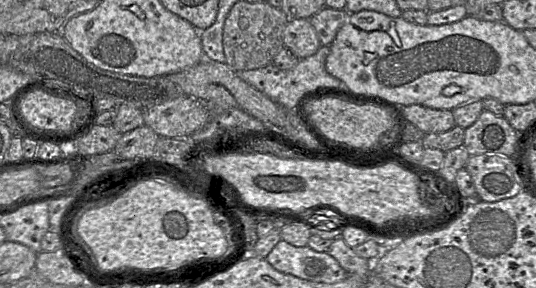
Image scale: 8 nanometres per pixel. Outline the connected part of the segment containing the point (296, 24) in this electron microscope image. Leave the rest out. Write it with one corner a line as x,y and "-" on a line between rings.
309,19
290,20
283,31
283,43
299,59
314,55
321,46

